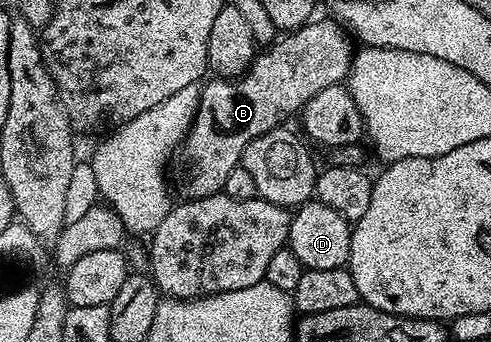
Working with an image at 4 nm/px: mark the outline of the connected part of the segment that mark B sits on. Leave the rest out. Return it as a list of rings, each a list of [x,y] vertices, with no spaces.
[[[318,20],[307,21],[301,29],[287,32],[277,43],[259,52],[241,77],[207,80],[201,86],[202,94],[198,110],[176,154],[176,164],[172,169],[172,185],[176,193],[178,188],[179,198],[190,201],[221,193],[232,167],[240,164],[244,147],[248,147],[252,139],[279,128],[285,122],[282,120],[285,119],[286,113],[297,114],[305,109],[311,99],[320,95],[320,91],[324,91],[324,87],[343,84],[349,78],[350,63],[354,60],[356,52],[351,38],[337,21]]]

